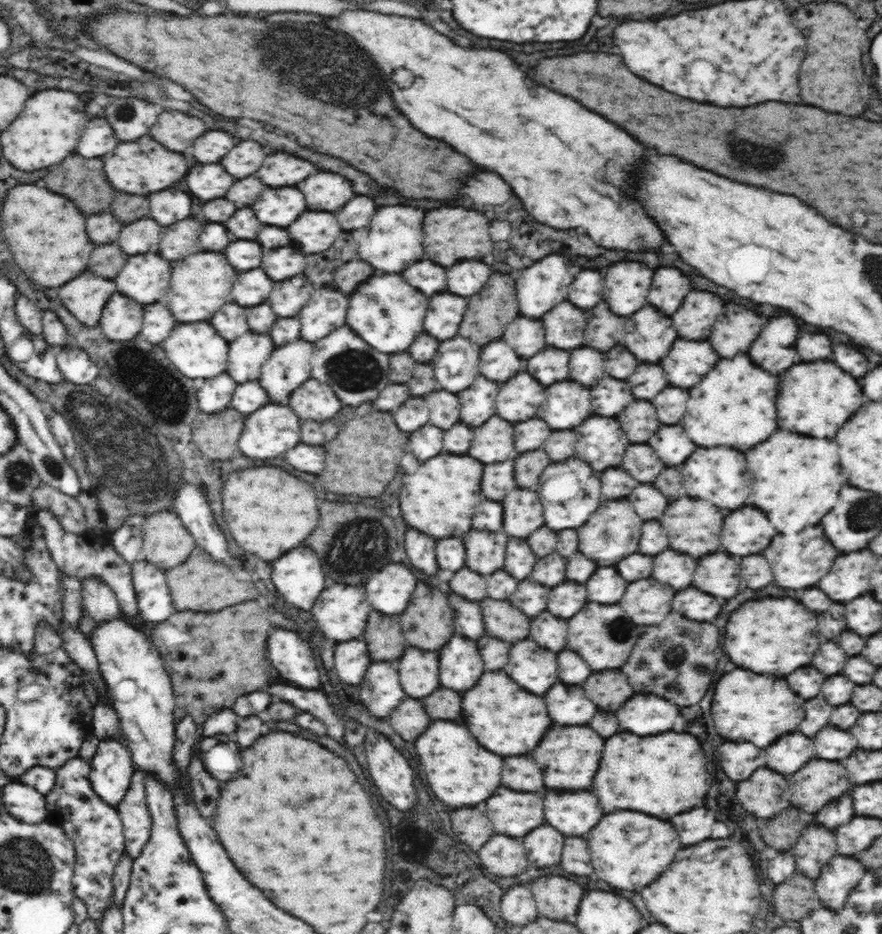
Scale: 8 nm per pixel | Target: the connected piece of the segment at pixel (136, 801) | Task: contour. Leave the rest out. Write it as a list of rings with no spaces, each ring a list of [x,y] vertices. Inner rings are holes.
[[[135,770],[124,798],[117,806],[124,829],[125,856],[135,859],[150,837],[151,814],[146,802],[144,772]]]

